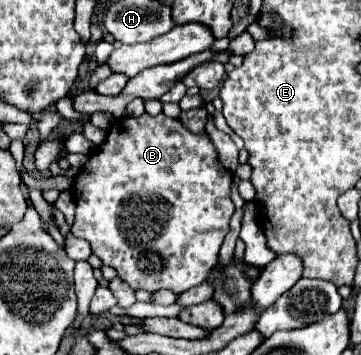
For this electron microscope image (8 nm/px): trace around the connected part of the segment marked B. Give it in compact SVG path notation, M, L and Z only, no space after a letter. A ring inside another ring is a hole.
M143 114L141 118L127 118L119 120L111 126L107 140L91 154L89 162L81 168L79 176L75 178L75 196L77 196L77 210L75 210L75 222L71 226L71 232L77 238L83 238L91 244L91 250L97 258L101 258L103 264L111 266L119 278L123 278L133 290L145 290L149 294L157 292L157 290L171 290L175 294L181 294L193 286L199 286L207 280L207 274L211 272L211 268L217 264L217 256L219 256L219 248L223 244L225 234L229 232L229 220L231 214L235 212L235 206L229 198L229 188L231 188L231 172L219 162L217 158L217 150L211 142L211 138L207 134L191 134L179 120L175 118L167 118L165 114L159 116L149 116Z

